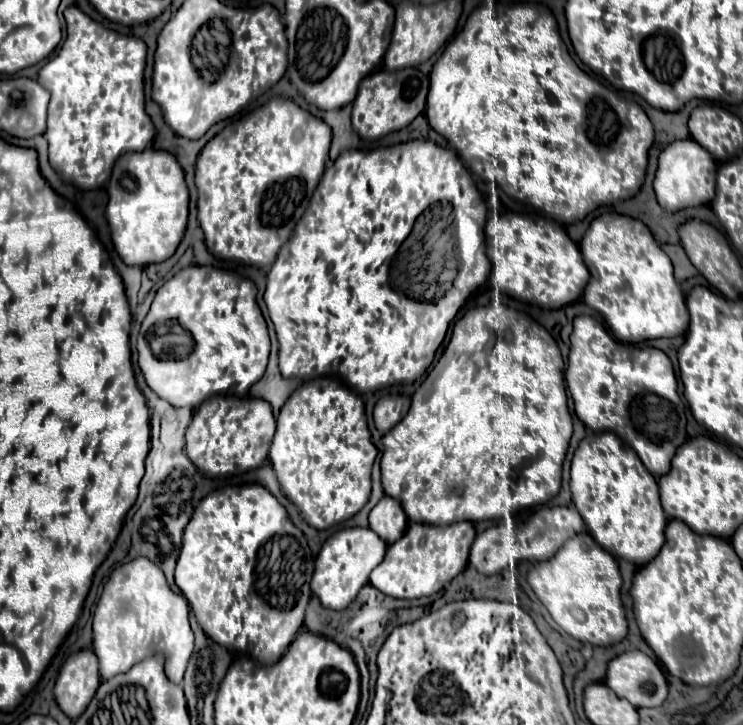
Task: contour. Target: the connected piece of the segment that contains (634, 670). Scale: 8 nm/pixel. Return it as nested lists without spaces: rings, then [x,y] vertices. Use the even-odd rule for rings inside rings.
[[[629,650],[629,652],[623,652],[623,654],[615,656],[607,664],[605,684],[617,696],[627,698],[635,708],[643,708],[643,706],[655,708],[655,706],[661,706],[667,698],[667,680],[665,680],[665,674],[663,674],[661,666],[641,650]]]

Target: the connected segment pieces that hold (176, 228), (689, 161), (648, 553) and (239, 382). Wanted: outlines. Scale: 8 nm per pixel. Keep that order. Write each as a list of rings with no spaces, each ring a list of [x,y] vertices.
[[[145,148],[143,152],[125,152],[119,156],[109,180],[107,222],[115,250],[125,264],[147,266],[173,256],[183,238],[187,214],[189,192],[183,180],[183,168],[173,154]]]
[[[693,138],[671,140],[659,154],[653,188],[659,204],[665,210],[675,212],[685,206],[709,204],[715,196],[715,174],[717,174],[715,158],[707,154],[707,150],[703,150],[703,146],[699,146]]]
[[[589,432],[579,442],[571,462],[571,492],[573,492],[573,504],[583,516],[589,534],[599,542],[599,546],[603,546],[603,550],[639,566],[645,566],[651,558],[657,556],[657,552],[661,550],[665,542],[663,530],[667,524],[667,516],[659,502],[657,480],[653,478],[653,474],[649,474],[643,462],[639,462],[639,456],[635,454],[635,450],[623,444],[623,440],[617,434]]]
[[[187,266],[155,294],[139,326],[139,366],[147,386],[173,406],[197,408],[213,394],[247,396],[269,358],[269,334],[251,280],[215,266]]]

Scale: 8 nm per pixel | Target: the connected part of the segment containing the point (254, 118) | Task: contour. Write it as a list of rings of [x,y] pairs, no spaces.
[[[281,96],[271,98],[233,124],[227,124],[215,138],[211,138],[197,156],[193,178],[197,186],[197,218],[209,252],[219,258],[235,258],[257,268],[271,266],[319,184],[329,144],[331,128],[321,118],[299,108],[291,98]]]

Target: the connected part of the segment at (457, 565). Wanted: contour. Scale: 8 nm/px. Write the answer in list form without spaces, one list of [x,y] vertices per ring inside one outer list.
[[[409,522],[403,538],[399,538],[399,542],[389,544],[387,558],[383,558],[383,562],[375,566],[375,570],[371,570],[369,582],[377,590],[393,598],[431,596],[467,566],[467,554],[473,540],[475,528],[471,522],[455,522],[449,526]]]

